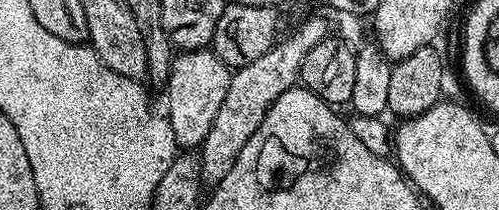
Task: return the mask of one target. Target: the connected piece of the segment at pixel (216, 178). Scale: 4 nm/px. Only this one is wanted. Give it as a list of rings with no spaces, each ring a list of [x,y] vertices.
[[[312,16],[297,26],[296,32],[272,45],[270,51],[262,54],[262,58],[254,58],[246,66],[235,69],[230,82],[230,90],[226,90],[226,99],[214,117],[214,126],[210,126],[210,134],[206,134],[204,143],[198,149],[200,158],[200,178],[205,185],[215,186],[234,170],[234,162],[238,162],[238,154],[242,154],[242,146],[250,142],[250,134],[262,126],[262,118],[280,95],[286,90],[297,87],[302,70],[302,62],[306,62],[306,54],[318,46],[318,42],[329,39],[328,24],[320,16]]]

